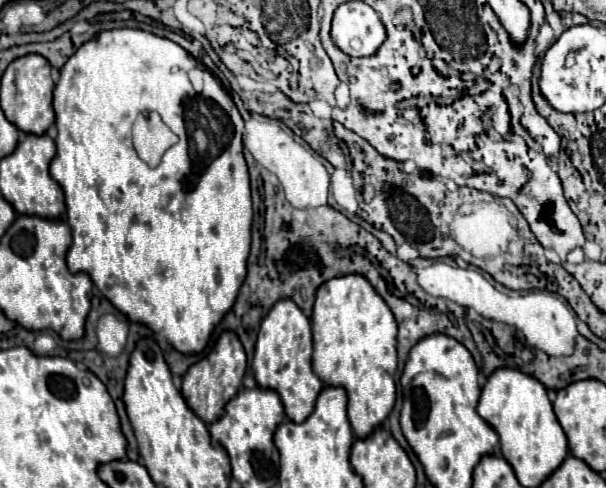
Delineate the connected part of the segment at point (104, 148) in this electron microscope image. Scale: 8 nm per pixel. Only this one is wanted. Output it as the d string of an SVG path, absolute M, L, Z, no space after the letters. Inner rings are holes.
M116 28L100 32L98 40L82 44L64 64L60 70L60 80L54 88L54 112L56 112L56 158L50 164L52 178L62 186L66 196L66 224L72 230L72 248L66 256L68 268L72 274L84 272L92 278L96 288L118 308L130 322L138 322L148 326L152 332L162 334L178 352L182 354L200 354L216 324L226 316L230 306L234 306L234 298L238 296L238 290L246 278L246 260L250 254L250 228L252 228L252 196L250 196L250 178L248 178L248 166L242 156L242 132L244 132L244 120L232 102L230 94L224 90L224 86L204 68L200 68L198 60L190 56L182 46L174 44L168 38L154 36L144 30L134 28ZM190 70L196 70L202 78L202 84L194 84ZM158 112L166 126L172 128L174 134L180 136L180 142L164 154L164 162L156 168L150 168L146 162L142 162L132 146L132 124L138 114L150 114ZM192 170L200 170L200 174L192 174Z

